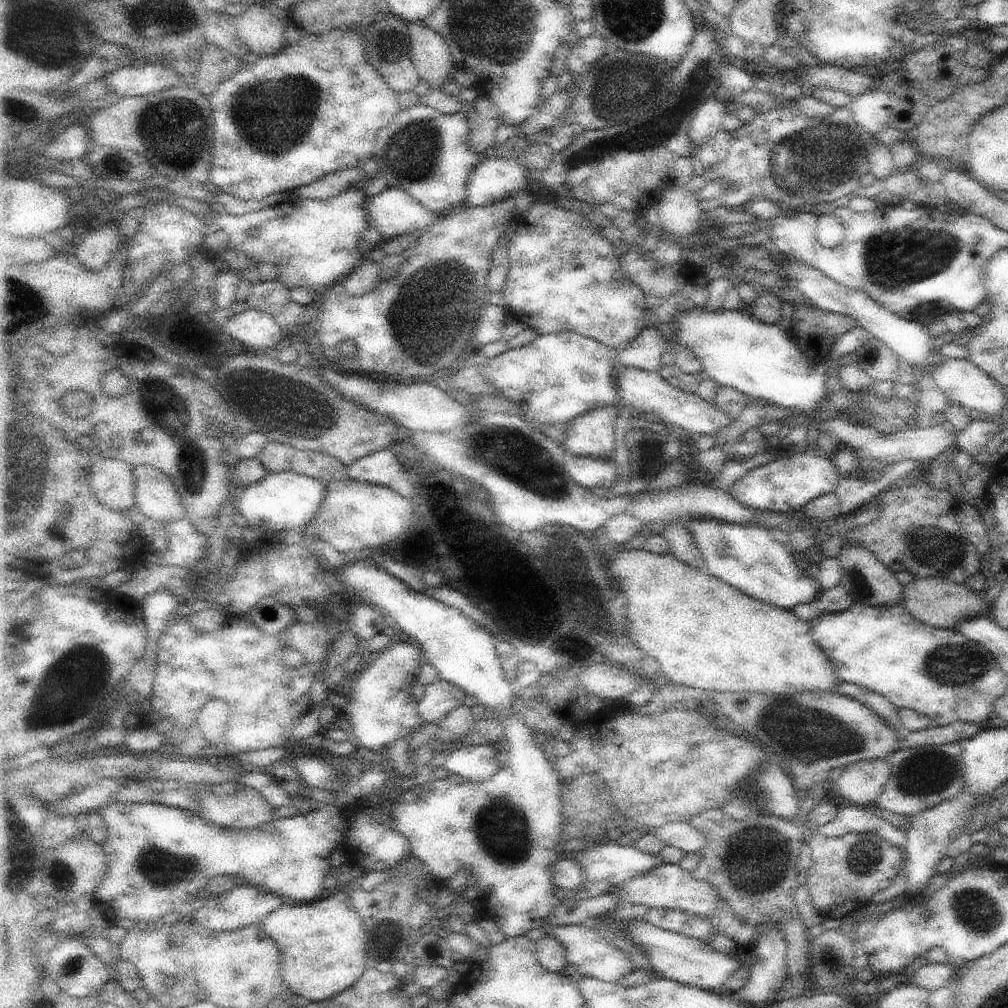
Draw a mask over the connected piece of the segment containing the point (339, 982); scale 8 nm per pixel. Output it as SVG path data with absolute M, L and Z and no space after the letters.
M340 888L308 903L286 901L263 920L263 925L281 950L281 973L294 996L302 995L310 1001L325 1001L352 986L368 967L367 928L354 908L347 888Z

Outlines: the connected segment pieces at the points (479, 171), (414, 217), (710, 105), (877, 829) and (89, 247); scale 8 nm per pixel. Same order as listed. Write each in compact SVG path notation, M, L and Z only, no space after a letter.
M506 155L483 157L469 176L465 204L484 206L528 186L529 167Z
M390 187L370 198L370 202L365 203L366 218L369 224L376 227L384 239L393 239L405 234L418 234L427 231L434 226L433 222L441 215L436 215L424 208L415 198L401 188Z
M712 96L697 106L697 111L689 135L693 144L702 146L708 140L716 136L716 132L723 128L724 116L728 112L725 104L718 100L718 96Z
M853 804L841 808L835 821L818 827L816 832L830 838L851 832L872 832L902 848L906 840L904 831L900 827L892 826L888 821L877 817L874 813L871 814L865 807Z
M114 224L104 226L98 232L84 236L76 250L76 258L91 271L103 271L108 268L110 261L120 252L122 228Z

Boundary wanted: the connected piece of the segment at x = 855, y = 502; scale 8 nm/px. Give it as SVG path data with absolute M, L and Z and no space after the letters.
M842 475L833 490L840 501L841 518L851 516L873 504L879 496L878 492L880 490L876 490L874 484L870 484L870 481L863 477L849 478L847 475Z

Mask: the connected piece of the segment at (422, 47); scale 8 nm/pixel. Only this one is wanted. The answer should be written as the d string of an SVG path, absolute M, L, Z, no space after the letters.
M424 22L407 23L411 40L411 55L419 77L432 90L442 89L455 76L453 56L446 41Z

